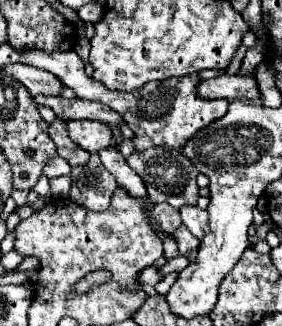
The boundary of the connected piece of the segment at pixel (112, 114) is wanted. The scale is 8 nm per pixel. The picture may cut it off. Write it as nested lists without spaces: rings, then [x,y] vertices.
[[[34,97],[40,105],[48,105],[52,107],[52,111],[56,113],[56,117],[64,119],[64,121],[72,121],[72,119],[92,119],[92,121],[100,121],[106,125],[124,125],[122,115],[118,115],[116,111],[112,111],[110,107],[102,105],[102,103],[94,103],[94,101],[84,101],[84,99],[64,99],[64,97]]]

